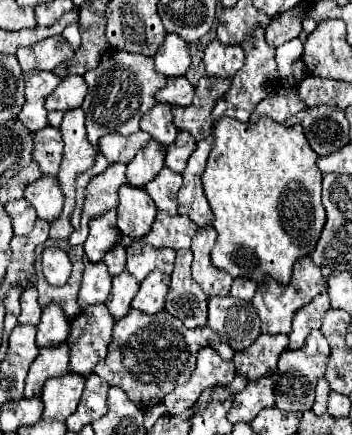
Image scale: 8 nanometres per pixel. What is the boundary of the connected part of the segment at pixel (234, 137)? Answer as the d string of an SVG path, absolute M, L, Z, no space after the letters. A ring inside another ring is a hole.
M225 117L215 125L213 135L213 149L201 175L205 197L215 215L213 227L219 235L211 251L213 265L233 277L245 277L255 283L275 279L279 285L289 285L293 265L315 251L325 227L325 207L321 203L323 173L317 167L319 155L313 153L311 145L307 145L299 125L275 125L273 121L267 121L267 117L263 117L257 125Z

